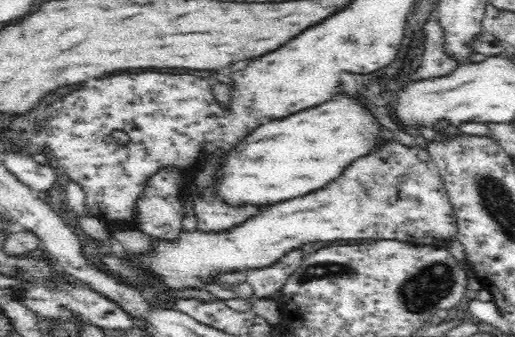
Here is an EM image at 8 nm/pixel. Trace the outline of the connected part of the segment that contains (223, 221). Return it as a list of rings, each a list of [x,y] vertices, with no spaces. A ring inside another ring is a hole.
[[[210,194],[210,198],[198,197],[195,204],[198,230],[204,232],[226,232],[242,224],[244,220],[256,216],[260,210],[260,207],[250,204],[230,205],[224,199],[218,198],[216,194]]]

